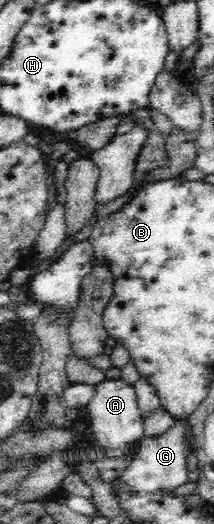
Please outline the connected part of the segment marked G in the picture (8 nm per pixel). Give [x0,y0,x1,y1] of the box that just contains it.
[112,418,189,499]

